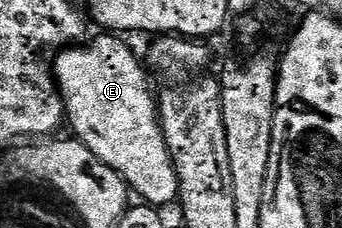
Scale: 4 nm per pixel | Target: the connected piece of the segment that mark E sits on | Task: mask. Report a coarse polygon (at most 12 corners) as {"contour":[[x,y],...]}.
{"contour":[[113,33],[51,63],[72,134],[149,205],[178,198],[149,75]]}

